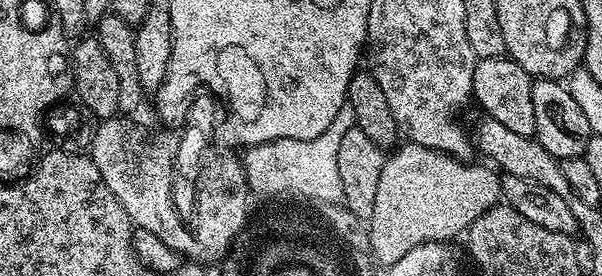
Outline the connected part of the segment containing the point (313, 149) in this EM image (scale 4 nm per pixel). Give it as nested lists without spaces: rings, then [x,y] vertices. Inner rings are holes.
[[[348,105],[341,109],[334,122],[321,135],[311,140],[281,139],[248,146],[243,162],[250,188],[256,194],[307,195],[313,189],[336,190],[338,184],[338,151],[343,136],[356,126],[354,111]]]

